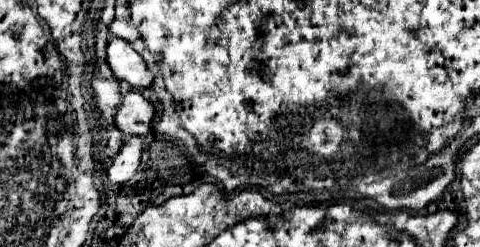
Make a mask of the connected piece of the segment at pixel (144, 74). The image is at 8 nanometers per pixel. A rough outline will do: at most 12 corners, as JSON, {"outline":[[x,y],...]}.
{"outline":[[122,38],[108,42],[114,76],[132,88],[154,80],[142,56]]}

